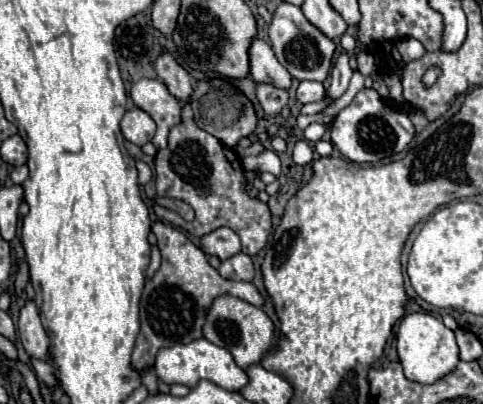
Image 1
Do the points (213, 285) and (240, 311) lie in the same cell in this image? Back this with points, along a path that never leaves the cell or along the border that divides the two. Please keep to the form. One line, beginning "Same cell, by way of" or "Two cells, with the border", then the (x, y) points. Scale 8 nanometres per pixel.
Two cells, with the border (203, 336), (202, 329), (208, 309), (212, 301), (220, 295), (239, 297), (242, 301), (247, 301), (256, 307), (262, 308)

